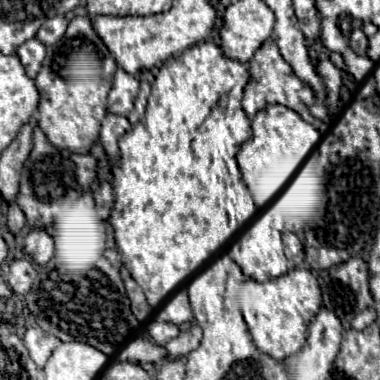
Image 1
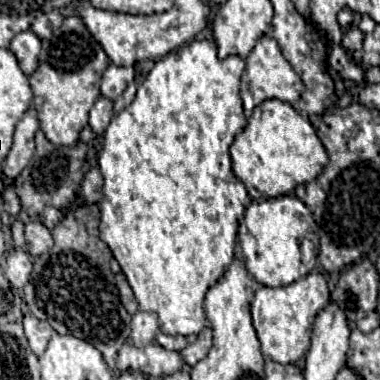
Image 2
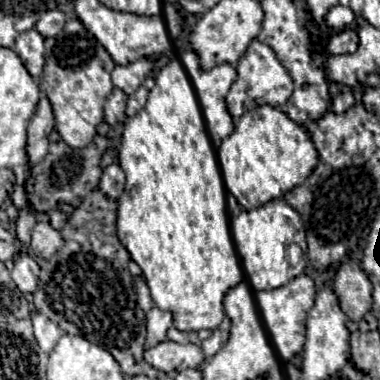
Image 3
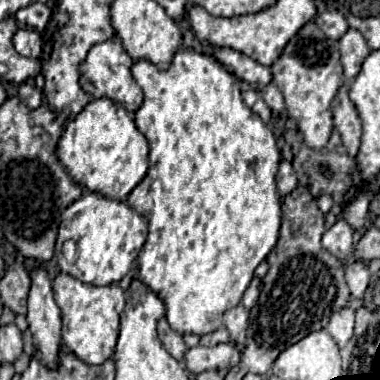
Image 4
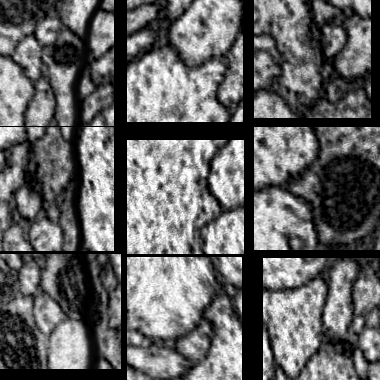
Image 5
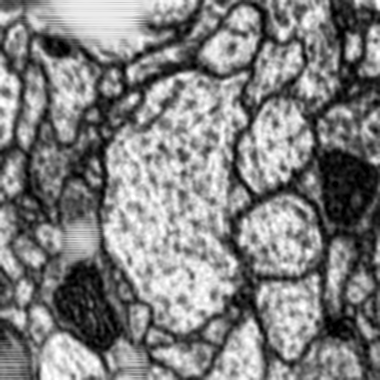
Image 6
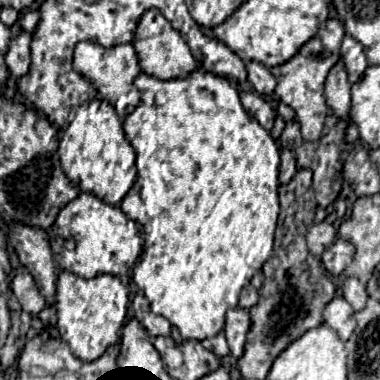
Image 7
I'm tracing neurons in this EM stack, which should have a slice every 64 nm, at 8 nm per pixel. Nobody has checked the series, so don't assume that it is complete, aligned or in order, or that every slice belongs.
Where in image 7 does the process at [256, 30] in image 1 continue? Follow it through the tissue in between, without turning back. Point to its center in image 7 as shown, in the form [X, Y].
[162, 53]

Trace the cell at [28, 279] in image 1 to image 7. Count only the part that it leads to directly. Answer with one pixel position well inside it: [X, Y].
[354, 293]

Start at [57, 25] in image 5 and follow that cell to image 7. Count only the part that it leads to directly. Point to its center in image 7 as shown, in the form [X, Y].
[331, 32]

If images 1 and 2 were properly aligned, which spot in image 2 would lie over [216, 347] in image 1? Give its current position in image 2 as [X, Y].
[221, 354]

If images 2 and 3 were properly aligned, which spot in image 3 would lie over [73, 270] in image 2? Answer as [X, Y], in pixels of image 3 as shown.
[84, 271]

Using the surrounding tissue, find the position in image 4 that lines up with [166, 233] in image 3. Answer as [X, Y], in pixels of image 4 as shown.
[233, 232]

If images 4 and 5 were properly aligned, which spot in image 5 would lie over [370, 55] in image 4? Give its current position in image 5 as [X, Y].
[10, 59]

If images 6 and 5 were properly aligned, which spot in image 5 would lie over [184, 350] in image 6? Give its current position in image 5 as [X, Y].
[160, 353]

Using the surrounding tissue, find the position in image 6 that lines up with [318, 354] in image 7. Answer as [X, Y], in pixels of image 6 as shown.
[63, 353]

